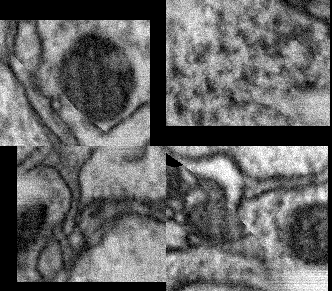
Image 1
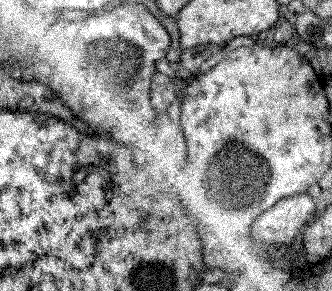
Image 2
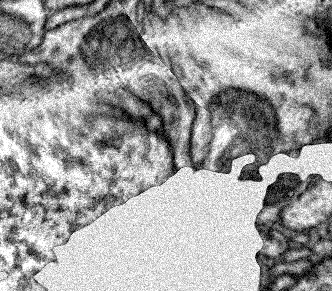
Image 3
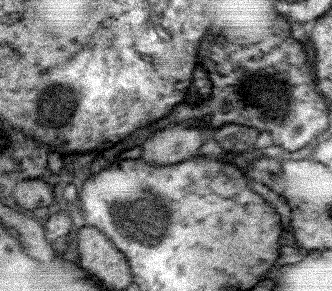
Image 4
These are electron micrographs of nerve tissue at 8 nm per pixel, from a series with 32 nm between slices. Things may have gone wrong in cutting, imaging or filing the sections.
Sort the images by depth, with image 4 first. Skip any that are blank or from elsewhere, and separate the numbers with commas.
4, 2, 1, 3

